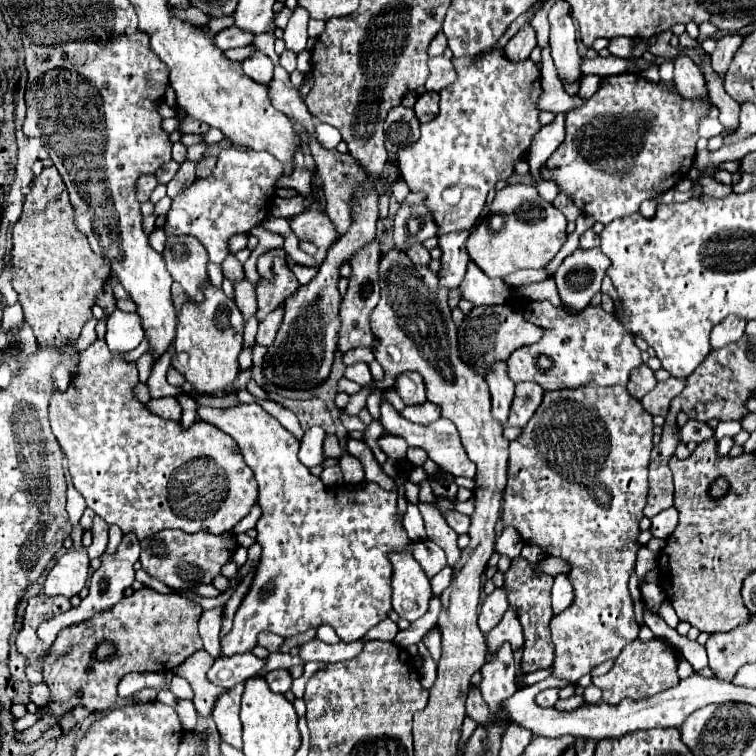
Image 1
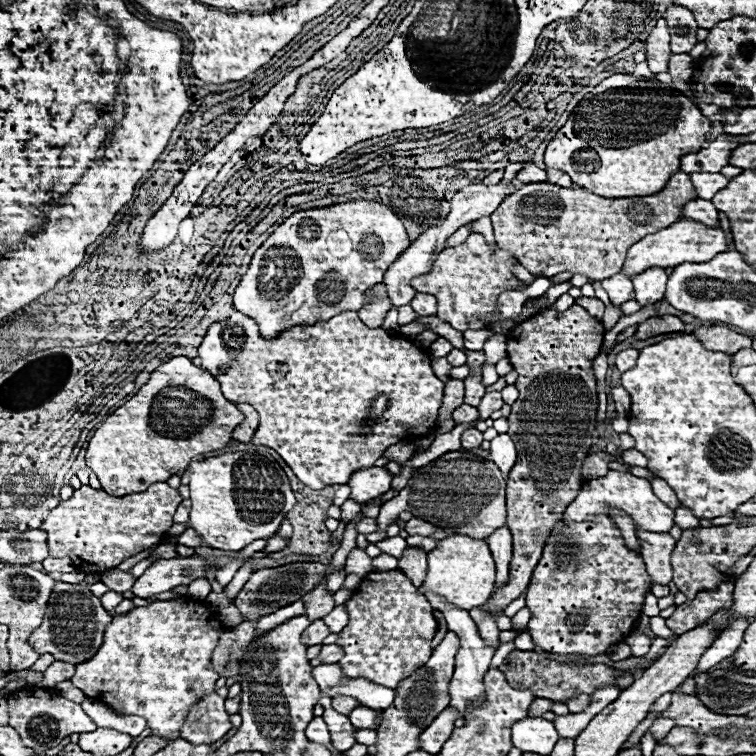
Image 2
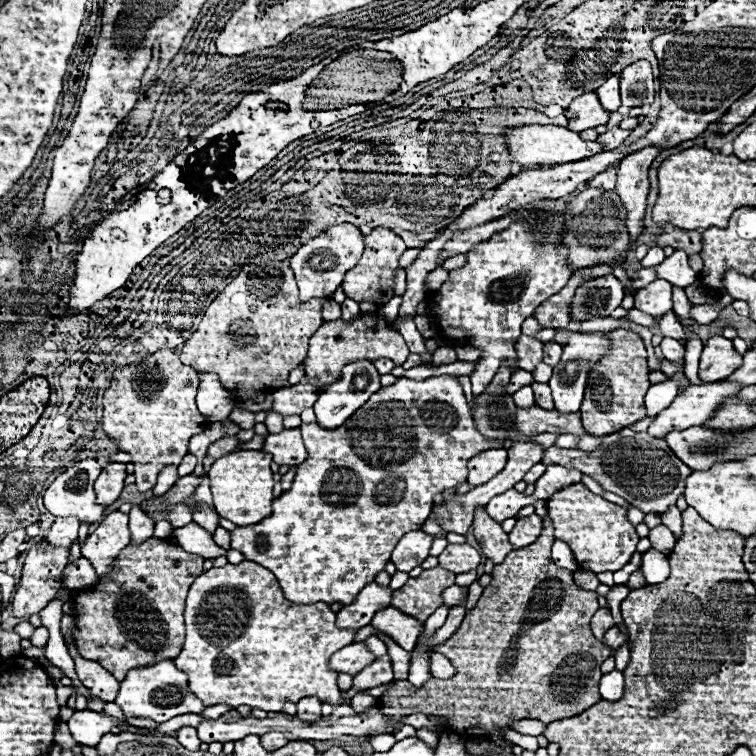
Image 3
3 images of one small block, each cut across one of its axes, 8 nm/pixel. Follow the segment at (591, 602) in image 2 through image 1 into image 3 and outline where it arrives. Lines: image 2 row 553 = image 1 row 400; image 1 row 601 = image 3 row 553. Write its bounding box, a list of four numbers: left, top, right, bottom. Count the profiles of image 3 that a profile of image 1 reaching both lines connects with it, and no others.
[548,484,640,574]

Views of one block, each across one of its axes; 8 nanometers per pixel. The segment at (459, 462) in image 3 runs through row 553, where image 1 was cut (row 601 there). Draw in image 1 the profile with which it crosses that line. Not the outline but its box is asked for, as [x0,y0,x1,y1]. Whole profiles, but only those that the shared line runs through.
[196,402,412,658]

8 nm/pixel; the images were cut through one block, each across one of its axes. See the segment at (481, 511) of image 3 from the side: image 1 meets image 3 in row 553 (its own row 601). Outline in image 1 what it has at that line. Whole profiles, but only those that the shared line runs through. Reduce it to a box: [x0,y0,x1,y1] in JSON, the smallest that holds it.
[478,586,510,634]

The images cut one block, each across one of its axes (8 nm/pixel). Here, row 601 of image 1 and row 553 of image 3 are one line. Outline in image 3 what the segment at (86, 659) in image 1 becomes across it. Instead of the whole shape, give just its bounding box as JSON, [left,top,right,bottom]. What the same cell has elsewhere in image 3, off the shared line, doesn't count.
[74,538,204,680]

